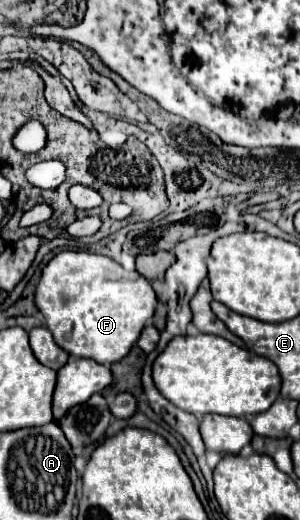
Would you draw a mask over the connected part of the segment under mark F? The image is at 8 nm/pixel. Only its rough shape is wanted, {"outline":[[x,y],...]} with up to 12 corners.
{"outline":[[65,250],[34,305],[58,347],[112,365],[156,293],[110,257]]}

